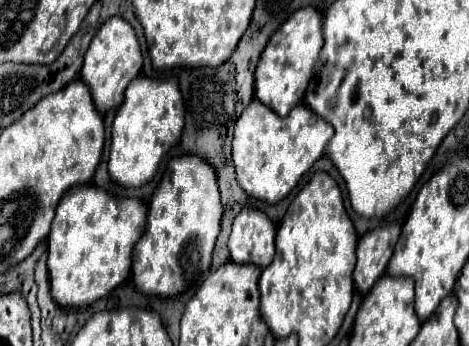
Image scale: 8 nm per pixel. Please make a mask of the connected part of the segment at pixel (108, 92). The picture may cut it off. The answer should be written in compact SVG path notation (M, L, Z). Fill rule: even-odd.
M111 17L109 21L105 21L97 35L91 39L81 67L81 81L91 89L93 105L99 113L107 113L109 109L117 109L121 105L125 89L139 75L141 65L143 57L133 27L121 17Z

